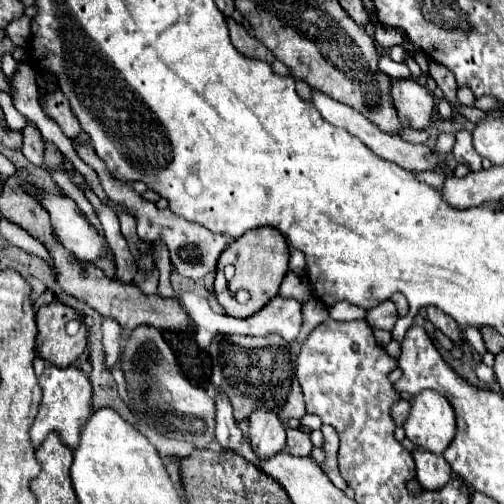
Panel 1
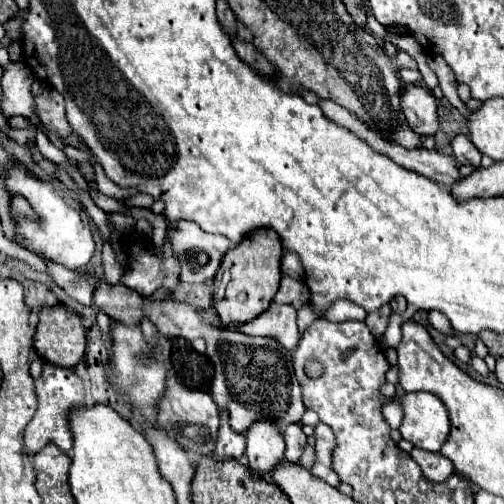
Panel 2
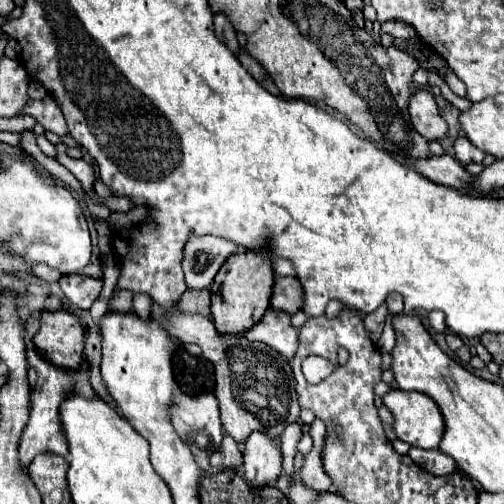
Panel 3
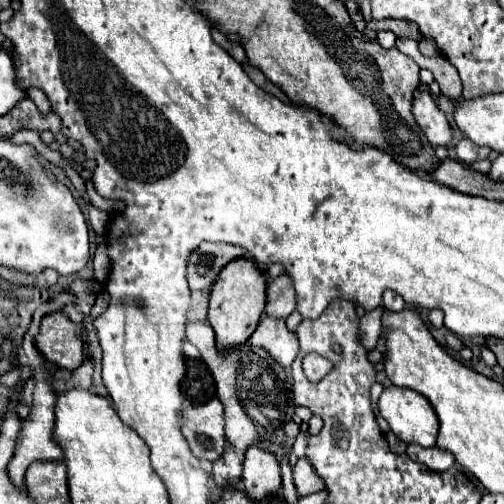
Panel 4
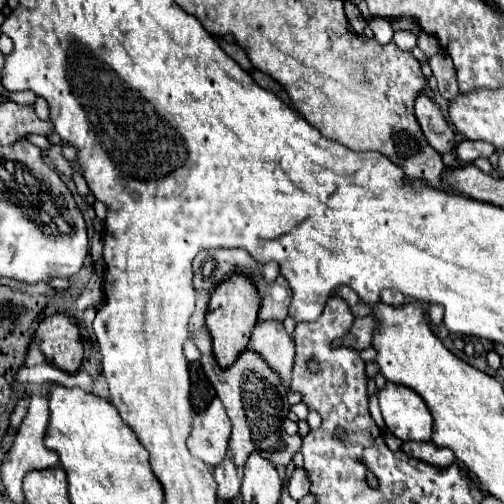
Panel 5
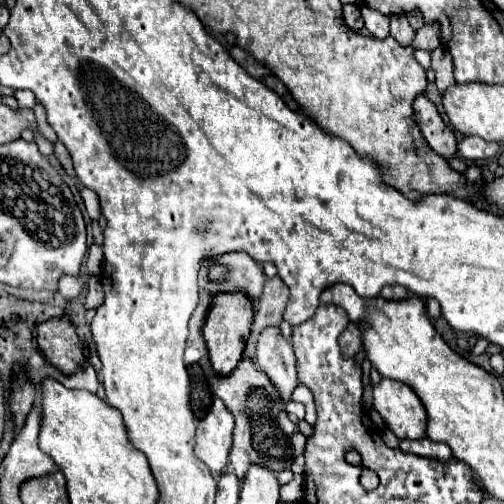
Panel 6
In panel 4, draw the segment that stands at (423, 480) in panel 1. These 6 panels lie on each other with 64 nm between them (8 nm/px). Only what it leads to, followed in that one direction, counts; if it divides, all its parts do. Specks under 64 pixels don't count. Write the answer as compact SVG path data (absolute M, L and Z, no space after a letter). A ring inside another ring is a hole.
M408 444L406 454L408 454L412 460L416 460L416 462L426 464L426 466L432 468L434 472L444 472L446 468L450 468L450 466L454 464L452 452L440 450L440 448L436 448L436 446L424 448L424 446L420 446L420 444Z

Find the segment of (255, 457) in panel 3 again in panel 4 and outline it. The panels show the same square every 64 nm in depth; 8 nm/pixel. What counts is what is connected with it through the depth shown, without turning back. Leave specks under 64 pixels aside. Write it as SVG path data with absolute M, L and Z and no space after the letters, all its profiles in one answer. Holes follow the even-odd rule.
M248 448L244 456L242 484L244 492L256 502L268 496L278 496L282 478L276 456L272 456L262 448Z

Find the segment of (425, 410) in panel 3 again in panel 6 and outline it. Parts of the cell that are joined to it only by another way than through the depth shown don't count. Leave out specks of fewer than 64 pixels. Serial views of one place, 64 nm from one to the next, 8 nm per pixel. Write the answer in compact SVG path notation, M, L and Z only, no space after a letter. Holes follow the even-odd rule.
M382 378L382 382L372 384L372 392L376 412L400 440L416 440L426 436L426 412L420 404L420 398L410 390L410 386L390 378Z

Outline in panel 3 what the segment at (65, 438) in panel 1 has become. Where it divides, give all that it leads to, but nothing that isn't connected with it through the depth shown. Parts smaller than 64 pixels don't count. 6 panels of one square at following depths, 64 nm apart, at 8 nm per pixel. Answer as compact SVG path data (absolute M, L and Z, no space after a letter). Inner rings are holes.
M36 352L28 354L28 364L38 372L38 382L36 382L34 392L32 392L30 420L28 420L28 424L26 424L24 432L22 432L20 446L18 446L18 460L20 460L20 468L24 468L24 470L34 460L34 456L44 454L44 452L68 458L68 444L66 444L64 432L60 428L60 412L58 412L58 408L60 408L62 400L72 392L72 380L70 380L70 376L64 370L54 368L54 364L46 362Z

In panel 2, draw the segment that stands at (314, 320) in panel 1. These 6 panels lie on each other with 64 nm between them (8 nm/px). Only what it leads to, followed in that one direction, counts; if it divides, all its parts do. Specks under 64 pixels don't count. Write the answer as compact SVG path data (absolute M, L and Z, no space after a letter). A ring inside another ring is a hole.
M302 306L298 310L298 328L300 328L300 332L304 332L314 320L316 320L316 314L312 312L310 306Z

